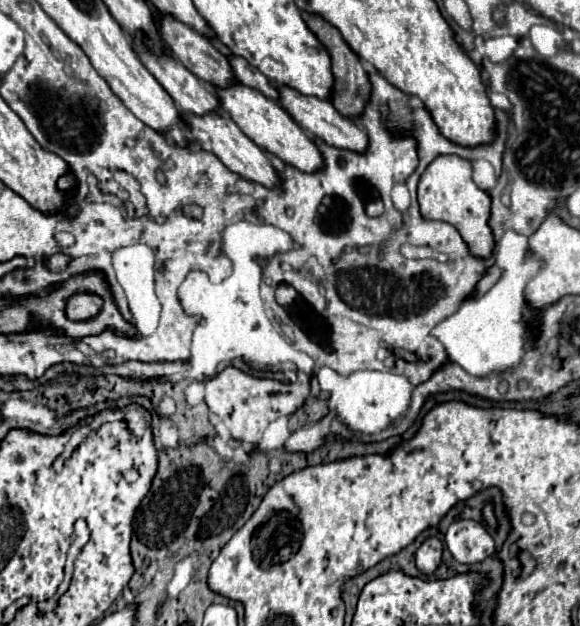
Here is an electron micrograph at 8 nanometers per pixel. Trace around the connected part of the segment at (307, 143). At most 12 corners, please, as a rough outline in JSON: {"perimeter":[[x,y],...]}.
{"perimeter":[[244,84],[216,90],[260,148],[302,172],[320,148],[282,104]]}

